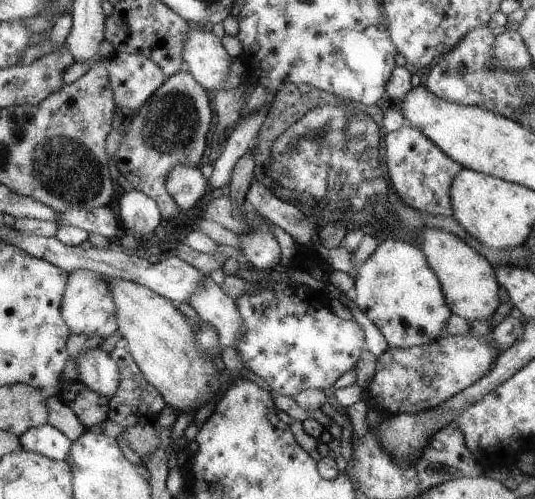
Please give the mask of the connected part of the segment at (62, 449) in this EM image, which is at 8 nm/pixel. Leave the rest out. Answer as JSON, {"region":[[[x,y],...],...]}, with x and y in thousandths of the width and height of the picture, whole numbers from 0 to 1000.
{"region":[[[86,850],[54,858],[36,872],[41,902],[82,912],[84,916],[121,924],[136,888],[116,866]]]}

